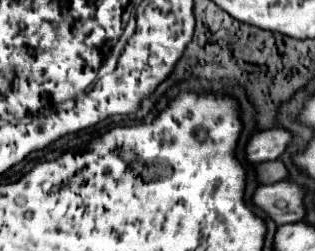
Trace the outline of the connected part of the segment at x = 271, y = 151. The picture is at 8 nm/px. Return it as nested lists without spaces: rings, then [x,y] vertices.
[[[281,128],[255,132],[245,144],[245,158],[251,164],[259,164],[265,160],[277,160],[283,154],[289,140],[291,140],[291,134]]]

